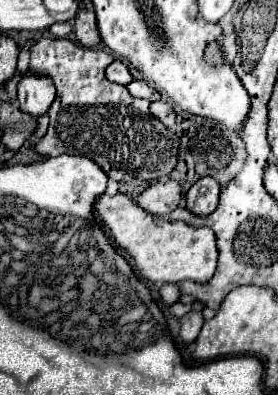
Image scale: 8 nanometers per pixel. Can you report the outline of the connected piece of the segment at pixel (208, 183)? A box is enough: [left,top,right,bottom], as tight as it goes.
[186,177,220,215]

